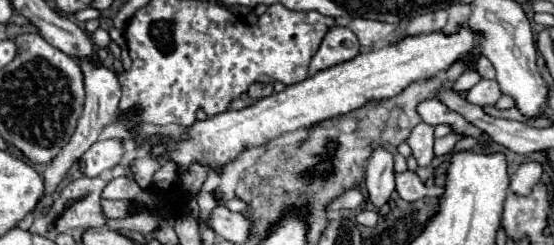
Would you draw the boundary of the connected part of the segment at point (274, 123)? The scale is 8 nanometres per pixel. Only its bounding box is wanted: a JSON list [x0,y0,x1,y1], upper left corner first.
[167,27,477,173]

